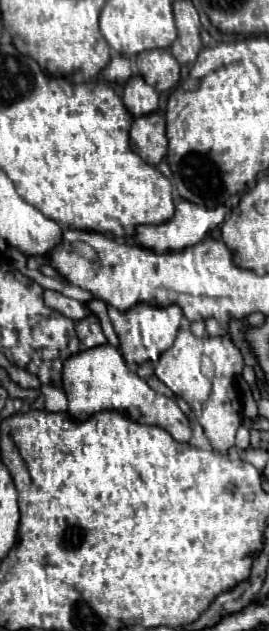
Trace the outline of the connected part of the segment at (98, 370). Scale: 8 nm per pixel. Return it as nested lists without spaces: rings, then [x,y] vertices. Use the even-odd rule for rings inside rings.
[[[108,343],[88,351],[80,351],[74,357],[70,357],[62,371],[62,387],[68,397],[68,413],[78,421],[86,421],[86,417],[102,409],[110,409],[130,417],[132,421],[144,425],[158,425],[166,429],[178,443],[192,441],[192,427],[188,415],[178,407],[178,403],[150,389],[144,379],[140,379],[134,371],[126,367],[126,361],[120,355],[120,351]]]

